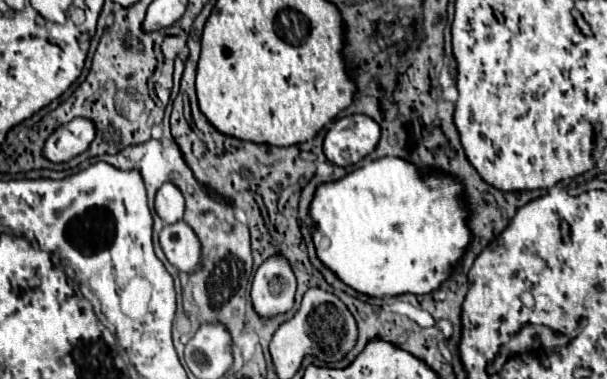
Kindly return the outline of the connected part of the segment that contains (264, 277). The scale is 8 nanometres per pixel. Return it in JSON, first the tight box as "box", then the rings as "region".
{"box":[251,256,295,320],"region":[[[281,256],[265,260],[253,278],[251,302],[255,312],[269,320],[277,314],[285,314],[293,308],[295,276],[291,266]]]}

